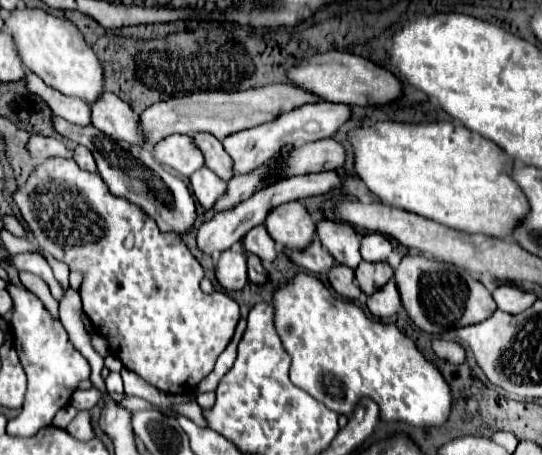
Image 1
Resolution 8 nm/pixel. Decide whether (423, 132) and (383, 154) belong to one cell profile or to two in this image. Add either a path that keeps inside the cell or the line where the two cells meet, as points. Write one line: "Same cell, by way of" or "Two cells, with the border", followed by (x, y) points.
Same cell, by way of (414, 162), (401, 167), (384, 153)

